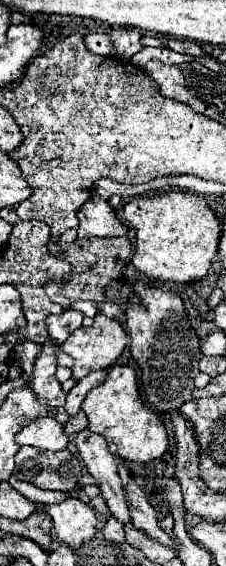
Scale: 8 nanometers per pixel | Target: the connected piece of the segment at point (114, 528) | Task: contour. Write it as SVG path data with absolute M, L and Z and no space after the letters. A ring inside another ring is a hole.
M113 516L105 522L103 526L103 538L107 542L125 542L125 534L123 534L123 524L119 524Z

